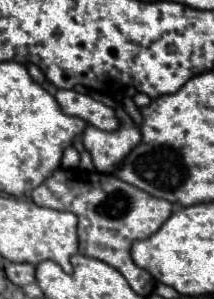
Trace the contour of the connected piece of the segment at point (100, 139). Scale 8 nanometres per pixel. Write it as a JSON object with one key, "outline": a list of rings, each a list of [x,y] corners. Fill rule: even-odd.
{"outline":[[[118,110],[116,114],[122,122],[120,130],[84,130],[82,134],[84,148],[90,152],[96,170],[106,174],[114,174],[124,158],[130,154],[130,150],[136,148],[142,140],[140,130],[134,126],[130,116],[124,110]]]}

